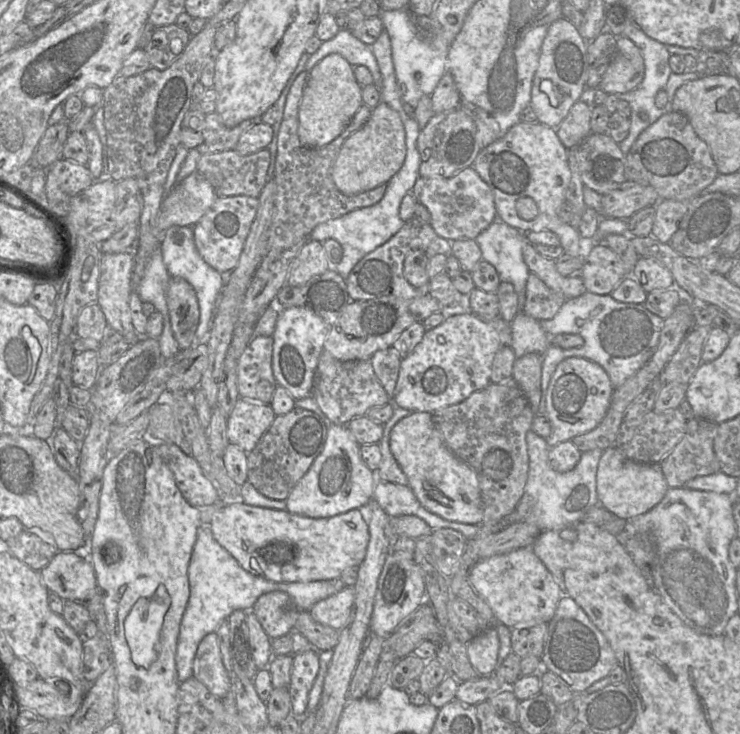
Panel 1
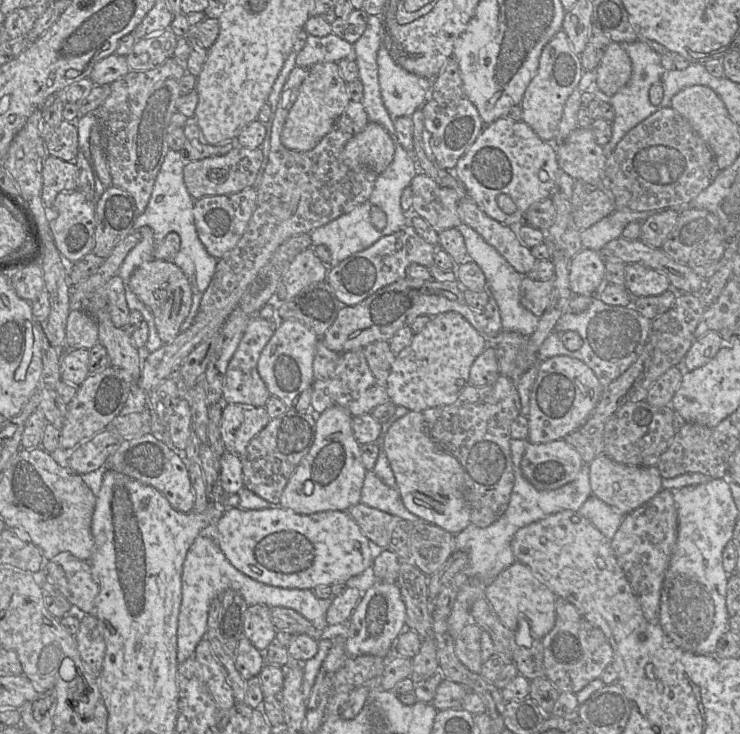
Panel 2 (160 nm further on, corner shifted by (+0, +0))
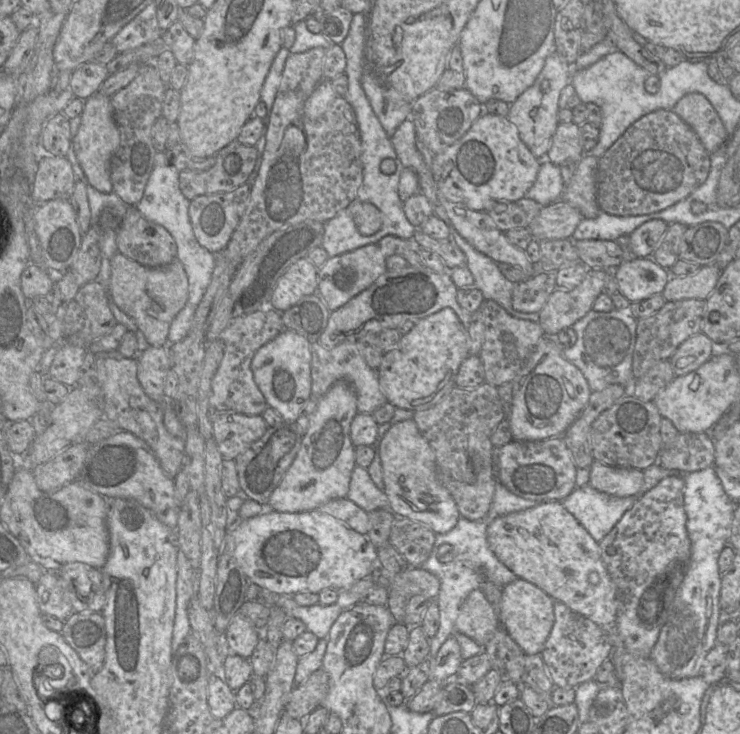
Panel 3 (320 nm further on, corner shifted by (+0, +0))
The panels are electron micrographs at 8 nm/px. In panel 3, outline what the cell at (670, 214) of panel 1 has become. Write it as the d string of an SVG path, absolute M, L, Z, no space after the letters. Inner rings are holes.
M652 219L640 225L630 235L629 249L639 258L651 258L662 240L669 224L661 219Z

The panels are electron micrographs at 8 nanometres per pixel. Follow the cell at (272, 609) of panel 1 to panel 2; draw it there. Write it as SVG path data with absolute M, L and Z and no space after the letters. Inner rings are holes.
M262 604L250 605L244 613L243 634L263 653L274 642L277 632L271 622L269 608Z

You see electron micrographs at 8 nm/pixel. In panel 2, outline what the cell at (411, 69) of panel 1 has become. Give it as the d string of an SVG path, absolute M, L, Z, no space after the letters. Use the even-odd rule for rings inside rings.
M387 44L382 45L377 55L378 81L384 106L394 120L402 116L410 116L420 109L424 102L430 97L433 80L417 76L401 68L393 60L387 51Z

